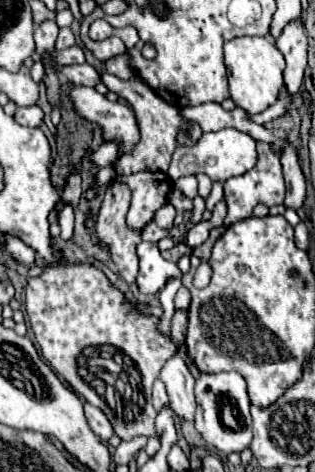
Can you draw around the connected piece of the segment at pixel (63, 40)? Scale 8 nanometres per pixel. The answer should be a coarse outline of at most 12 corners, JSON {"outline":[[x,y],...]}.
{"outline":[[63,27],[59,31],[57,51],[73,47],[75,37],[73,37],[69,27]]}

